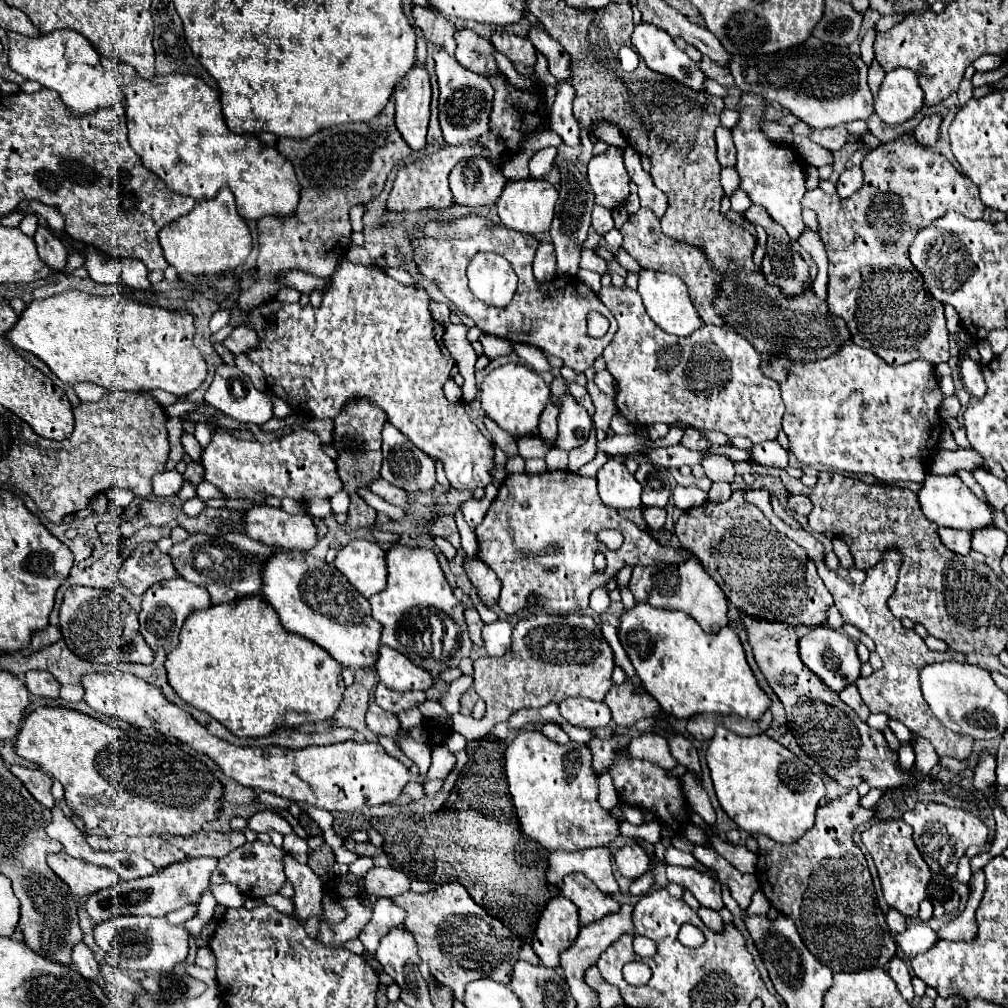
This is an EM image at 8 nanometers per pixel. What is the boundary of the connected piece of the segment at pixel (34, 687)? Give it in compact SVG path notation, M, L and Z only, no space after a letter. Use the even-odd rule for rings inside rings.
M28 671L26 673L26 687L36 697L56 699L60 695L60 683L46 671Z

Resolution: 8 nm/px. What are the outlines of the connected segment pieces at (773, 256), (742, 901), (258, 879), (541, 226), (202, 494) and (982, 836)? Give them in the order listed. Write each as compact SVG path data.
M752 205L746 211L746 219L762 225L768 233L768 245L766 245L766 257L762 261L764 275L770 283L780 285L782 291L796 295L802 291L808 277L808 265L800 255L792 249L788 233L762 209L760 205Z
M696 845L692 849L692 855L704 865L712 867L712 869L718 869L718 877L724 885L728 885L730 889L730 895L734 897L734 901L740 905L740 909L746 909L750 905L750 897L754 895L754 891L758 889L758 881L754 875L746 875L746 873L740 873L738 869L734 869L732 865L726 865L726 863L718 863L722 857L718 853L708 853L704 857L704 847Z
M246 843L234 851L230 851L226 857L218 861L218 867L214 869L210 883L220 885L220 883L234 883L246 897L268 897L272 893L278 893L280 887L284 885L284 869L282 869L282 859L284 859L284 849L274 847L272 843Z
M542 179L510 181L498 199L498 215L506 227L520 233L536 235L550 229L556 201L558 201L558 191L548 181L542 181Z
M202 481L198 485L198 497L200 499L224 499L222 493L218 493L218 487L212 487L208 481Z
M918 803L912 811L904 813L902 819L914 829L916 847L934 875L954 877L958 861L962 859L966 849L970 845L984 845L988 839L986 825L970 811L958 807L946 807L938 803Z

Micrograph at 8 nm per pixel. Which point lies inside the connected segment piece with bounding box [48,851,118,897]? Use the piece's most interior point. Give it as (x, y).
(84, 878)

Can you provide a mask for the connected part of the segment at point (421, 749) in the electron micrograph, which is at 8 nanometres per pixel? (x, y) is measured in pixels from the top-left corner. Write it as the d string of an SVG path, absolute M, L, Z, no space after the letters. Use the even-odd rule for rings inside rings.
M398 737L396 745L402 749L402 753L406 757L410 757L416 763L416 767L420 767L422 777L426 777L428 767L430 767L430 747L426 743L414 741L410 737Z

